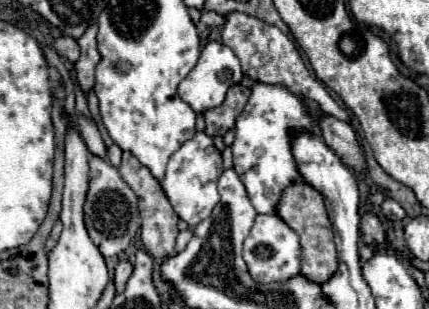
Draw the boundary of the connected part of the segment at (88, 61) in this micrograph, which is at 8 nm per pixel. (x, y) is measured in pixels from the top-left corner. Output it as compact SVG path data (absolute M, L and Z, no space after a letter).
M91 25L83 35L81 39L77 41L79 47L81 47L81 57L79 61L75 63L75 69L77 69L77 79L79 79L79 85L81 89L87 93L93 83L95 83L95 67L99 63L99 51L97 51L97 25Z

